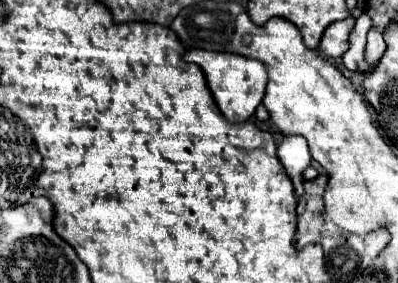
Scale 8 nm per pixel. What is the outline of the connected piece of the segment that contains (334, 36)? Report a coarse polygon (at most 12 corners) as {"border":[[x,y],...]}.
{"border":[[354,17],[332,23],[324,31],[320,49],[328,57],[346,53]]}

